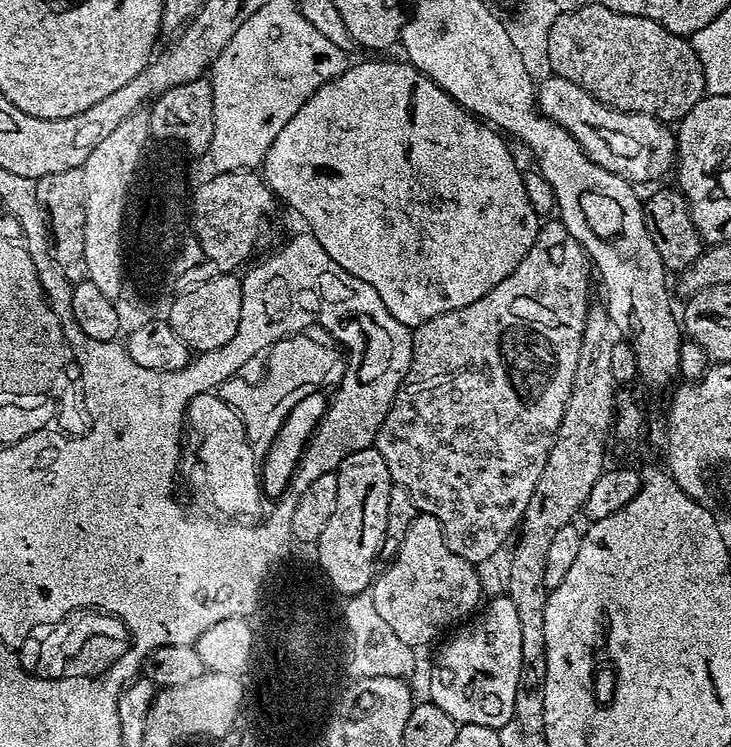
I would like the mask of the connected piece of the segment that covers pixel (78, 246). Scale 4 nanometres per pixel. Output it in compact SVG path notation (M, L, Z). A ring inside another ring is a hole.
M83 168L58 170L58 174L46 174L36 181L38 202L48 217L52 257L58 262L58 270L66 274L71 284L87 280L85 261L85 223L86 223L86 178Z

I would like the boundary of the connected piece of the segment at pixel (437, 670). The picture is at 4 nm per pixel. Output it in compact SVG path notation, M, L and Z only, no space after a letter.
M501 594L489 599L479 614L461 623L452 634L453 636L441 646L440 653L432 664L432 677L428 680L428 692L432 695L429 696L431 703L446 710L446 714L450 714L450 718L454 718L457 725L477 724L499 729L502 723L500 708L509 707L520 677L522 630L518 626L518 610L514 610L514 602L510 602L507 594Z

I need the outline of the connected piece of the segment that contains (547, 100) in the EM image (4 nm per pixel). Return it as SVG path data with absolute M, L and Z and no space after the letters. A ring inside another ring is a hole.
M548 74L536 88L536 108L547 120L569 133L585 154L598 166L618 174L633 185L647 180L659 181L673 171L676 162L676 137L663 120L650 114L620 112L617 108L598 102L582 86L566 82L566 78Z

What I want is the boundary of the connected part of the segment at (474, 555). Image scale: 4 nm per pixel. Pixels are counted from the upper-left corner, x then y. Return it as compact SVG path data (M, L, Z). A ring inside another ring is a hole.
M545 219L526 258L522 258L522 262L518 262L518 266L514 266L512 273L502 278L502 282L498 282L494 290L482 294L482 298L478 298L478 302L470 302L470 306L462 306L458 310L450 310L446 314L423 320L412 332L412 365L400 384L398 394L394 394L394 402L378 430L374 446L378 454L386 458L386 470L390 470L393 485L406 490L406 494L414 498L417 513L438 518L444 531L446 546L450 546L450 550L454 550L458 558L466 558L466 562L483 566L507 542L508 535L510 540L519 529L526 514L526 506L530 502L530 494L534 494L534 486L538 486L538 478L546 466L546 458L550 458L550 446L554 446L554 438L560 429L562 414L566 410L566 402L570 402L570 390L574 386L574 369L578 366L578 350L582 346L582 326L586 326L590 303L588 272L590 276L588 255L576 241L574 234L570 234L570 230L566 230L559 219Z

